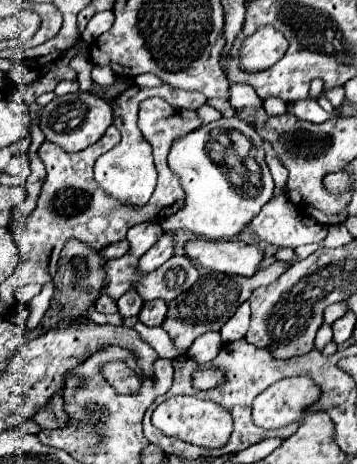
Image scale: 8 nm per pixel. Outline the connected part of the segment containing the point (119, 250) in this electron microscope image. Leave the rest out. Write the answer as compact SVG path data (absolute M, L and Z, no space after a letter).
M121 240L119 244L111 244L111 248L105 248L105 252L101 252L105 258L121 258L129 252L129 242L127 240Z

